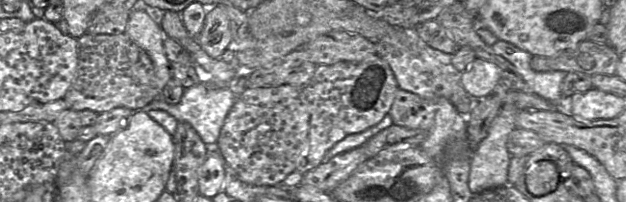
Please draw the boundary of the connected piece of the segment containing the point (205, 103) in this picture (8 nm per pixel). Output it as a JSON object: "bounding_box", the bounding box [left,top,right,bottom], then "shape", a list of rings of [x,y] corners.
{"bounding_box":[143,81,237,146],"shape":[[[208,81],[184,89],[182,98],[177,104],[168,104],[161,97],[157,97],[147,104],[143,110],[162,110],[169,113],[178,122],[189,123],[207,146],[214,146],[218,140],[224,120],[236,99],[237,96],[231,89],[216,87],[212,81]]]}

